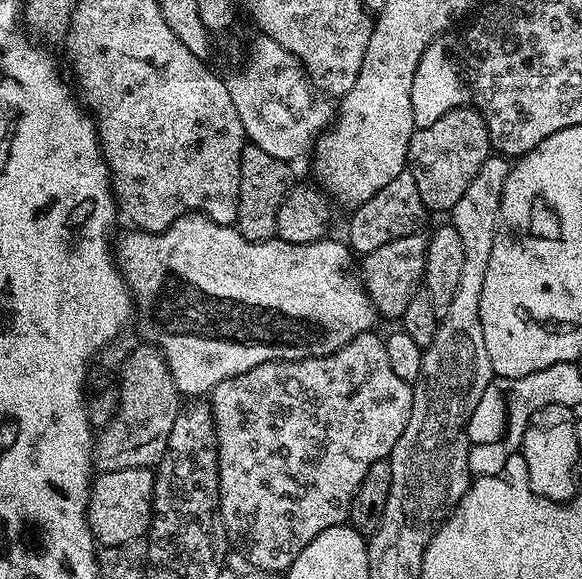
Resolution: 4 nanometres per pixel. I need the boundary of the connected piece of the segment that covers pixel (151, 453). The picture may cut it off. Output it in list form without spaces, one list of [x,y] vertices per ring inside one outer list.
[[[143,341],[124,359],[124,372],[118,375],[118,402],[114,417],[95,436],[92,462],[97,472],[118,469],[155,468],[166,453],[174,417],[178,417],[182,396],[176,390],[164,354]]]

